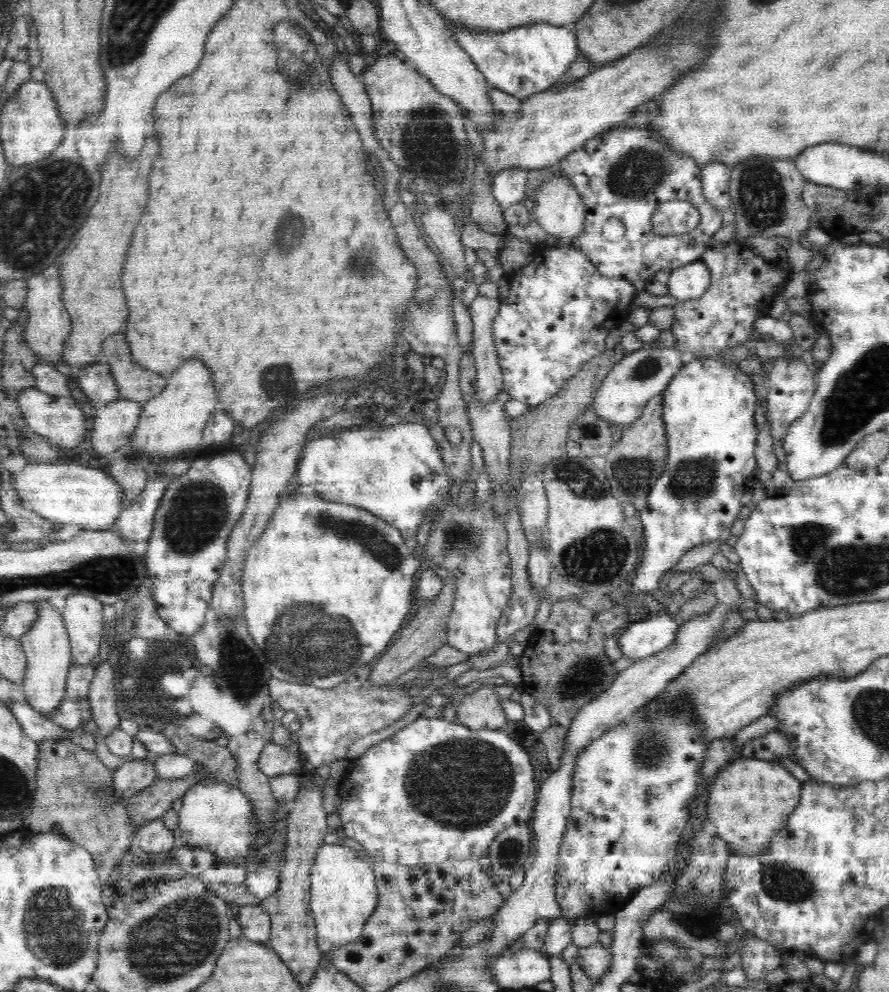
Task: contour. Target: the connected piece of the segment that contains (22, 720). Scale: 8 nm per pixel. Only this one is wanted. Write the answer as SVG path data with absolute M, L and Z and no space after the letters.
M26 700L11 702L6 704L8 709L12 710L12 715L16 717L16 721L20 723L20 727L32 741L38 741L48 739L70 739L72 734L76 734L77 730L66 730L61 726L54 725L52 721L44 719L44 716L39 714L36 710L33 710Z

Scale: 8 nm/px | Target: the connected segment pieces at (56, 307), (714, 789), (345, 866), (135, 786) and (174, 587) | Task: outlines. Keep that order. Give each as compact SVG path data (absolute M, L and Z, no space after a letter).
M56 264L28 278L26 299L24 306L28 318L22 341L34 351L36 357L40 356L54 366L53 362L59 360L65 340L69 337L72 328L71 316L62 300L62 281L60 281L60 269Z
M756 758L736 760L716 776L709 788L707 821L716 826L716 836L729 844L730 855L765 851L799 803L802 785L779 764Z
M324 843L310 869L310 908L315 920L320 952L329 955L361 935L363 924L375 911L378 891L373 867L359 858L358 852L345 844Z
M129 758L113 773L113 791L115 796L124 800L148 788L157 778L155 764L150 758L144 761Z
M237 451L218 454L202 453L183 475L177 476L166 488L154 513L153 529L143 554L148 582L156 603L156 613L180 636L196 635L206 621L213 589L227 561L227 542L240 516L244 514L250 492L252 468Z

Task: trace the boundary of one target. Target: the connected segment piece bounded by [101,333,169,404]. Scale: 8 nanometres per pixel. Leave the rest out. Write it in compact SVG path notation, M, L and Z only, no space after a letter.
M112 334L104 339L102 359L107 361L118 389L117 400L131 400L144 404L158 396L169 378L142 368L131 359L130 347L124 334Z

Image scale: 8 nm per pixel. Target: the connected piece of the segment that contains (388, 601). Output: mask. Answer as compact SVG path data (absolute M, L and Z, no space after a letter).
M307 491L301 493L284 493L271 518L268 519L264 532L258 537L250 552L248 552L248 558L246 558L244 566L244 575L242 577L245 625L258 649L265 656L268 656L272 677L291 681L292 683L298 682L302 685L315 685L316 688L327 689L335 687L338 682L343 682L347 678L347 674L351 673L355 667L363 667L370 662L376 661L379 656L382 656L398 636L398 632L411 619L415 611L412 590L414 590L414 580L418 578L418 573L421 571L421 563L411 553L412 549L407 545L405 538L397 528L394 528L391 524L384 522L384 520L374 516L371 512L363 508L328 502L322 497Z

